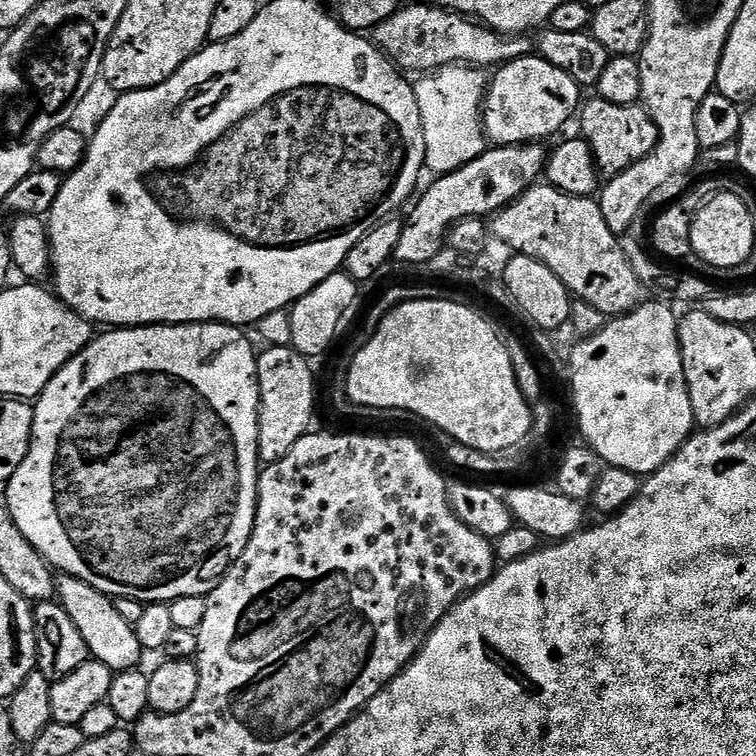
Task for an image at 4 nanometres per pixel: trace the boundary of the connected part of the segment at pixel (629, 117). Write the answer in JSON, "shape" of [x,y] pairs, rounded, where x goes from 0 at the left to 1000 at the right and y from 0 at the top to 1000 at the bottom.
{"shape":[[[792,130],[774,131],[765,148],[770,184],[780,193],[790,224],[808,235],[833,221],[839,214],[854,209],[870,189],[870,167],[860,156],[851,136],[833,140],[812,140]]]}

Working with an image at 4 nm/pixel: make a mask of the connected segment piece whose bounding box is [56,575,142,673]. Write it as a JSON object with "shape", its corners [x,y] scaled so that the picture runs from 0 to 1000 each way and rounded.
{"shape":[[[81,761],[74,769],[74,788],[87,812],[93,812],[93,823],[103,828],[103,839],[108,839],[120,872],[135,876],[149,890],[168,889],[187,877],[188,858],[180,832],[156,812],[149,790],[124,780],[124,775],[108,770],[108,765],[87,761]]]}

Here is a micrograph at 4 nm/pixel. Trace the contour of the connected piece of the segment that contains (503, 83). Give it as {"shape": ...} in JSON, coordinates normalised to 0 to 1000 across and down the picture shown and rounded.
{"shape":[[[713,71],[685,75],[655,91],[639,132],[640,177],[652,192],[697,192],[698,185],[730,180],[751,157],[763,152],[770,138],[770,116],[738,87],[729,86]]]}

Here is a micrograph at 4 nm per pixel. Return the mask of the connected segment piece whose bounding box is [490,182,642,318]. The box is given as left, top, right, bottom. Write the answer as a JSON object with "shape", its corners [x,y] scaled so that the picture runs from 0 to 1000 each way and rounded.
{"shape":[[[710,241],[697,249],[685,263],[661,276],[649,287],[648,307],[656,312],[679,335],[700,339],[710,344],[720,353],[725,353],[747,376],[755,390],[770,399],[786,405],[800,421],[824,418],[835,413],[843,402],[848,401],[847,370],[841,366],[837,345],[823,336],[820,312],[802,299],[802,288],[796,288],[796,278],[787,263],[775,259],[755,259],[739,254],[724,241]]]}

